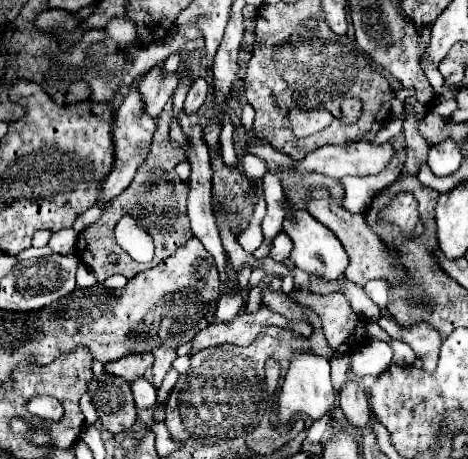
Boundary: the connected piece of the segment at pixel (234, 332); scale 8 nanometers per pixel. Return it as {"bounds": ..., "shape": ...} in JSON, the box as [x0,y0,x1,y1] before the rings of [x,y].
{"bounds":[192,305,314,353],"shape":[[[260,305],[260,309],[256,313],[240,313],[232,321],[226,321],[226,323],[210,323],[206,329],[202,329],[194,337],[194,351],[192,353],[200,351],[200,349],[206,349],[206,347],[220,345],[220,343],[248,345],[248,343],[254,341],[254,337],[260,331],[264,331],[270,325],[290,329],[292,333],[298,333],[298,335],[302,335],[306,339],[314,331],[312,325],[308,323],[308,319],[288,321],[284,315],[280,315],[276,311],[270,311],[266,305]]]}

